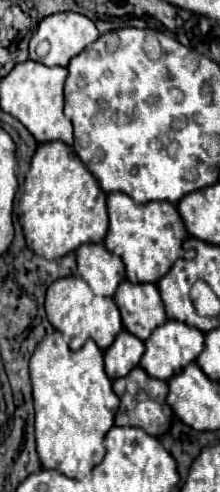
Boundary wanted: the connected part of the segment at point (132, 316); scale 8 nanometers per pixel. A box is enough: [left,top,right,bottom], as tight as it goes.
[113,279,167,341]

